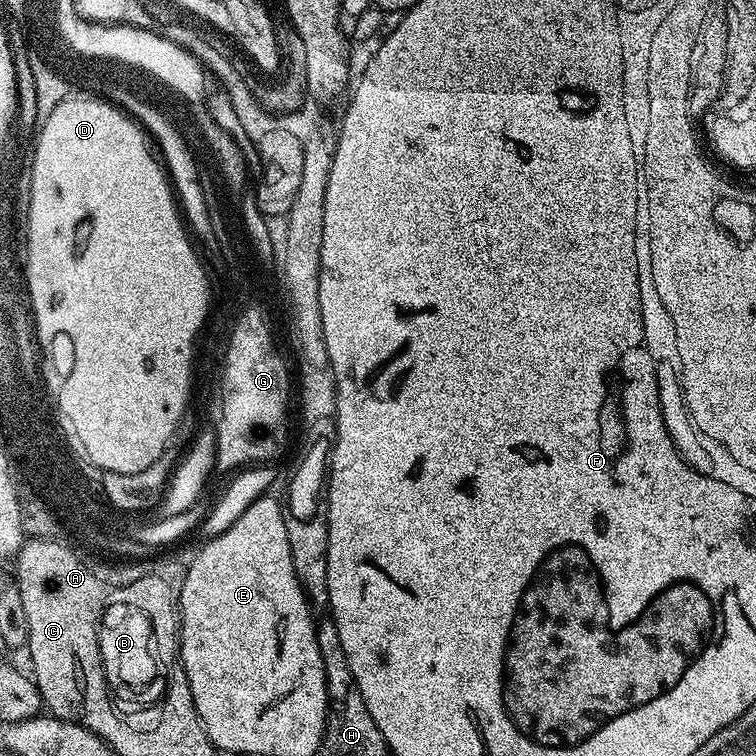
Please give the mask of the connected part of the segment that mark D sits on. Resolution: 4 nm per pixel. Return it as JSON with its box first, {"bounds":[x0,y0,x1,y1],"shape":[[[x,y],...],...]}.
{"bounds":[26,98,208,474],"shape":[[[69,98],[54,107],[50,118],[39,125],[39,132],[36,150],[31,153],[32,189],[26,255],[26,281],[28,298],[31,300],[31,315],[38,322],[38,332],[49,342],[55,341],[58,335],[68,336],[69,342],[72,343],[72,369],[66,374],[63,373],[62,392],[58,399],[67,427],[71,428],[72,434],[78,438],[85,457],[102,471],[138,474],[138,470],[146,470],[146,466],[150,466],[150,462],[158,459],[165,448],[173,443],[179,420],[189,407],[188,395],[192,392],[194,370],[188,366],[188,340],[192,340],[192,332],[201,335],[204,319],[208,316],[208,273],[197,249],[192,249],[192,244],[180,225],[182,216],[178,211],[169,177],[161,161],[156,156],[157,161],[152,157],[152,152],[148,149],[149,137],[132,116],[103,98]]]}

